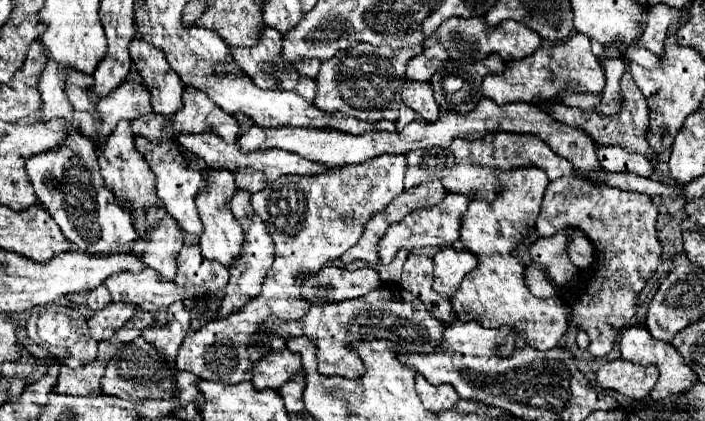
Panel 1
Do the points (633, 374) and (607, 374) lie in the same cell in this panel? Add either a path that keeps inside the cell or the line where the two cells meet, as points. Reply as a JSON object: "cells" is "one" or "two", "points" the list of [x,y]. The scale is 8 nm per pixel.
{"cells":"one","points":[[620,372]]}

